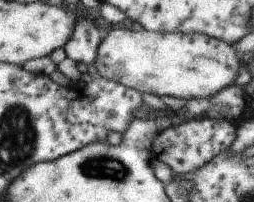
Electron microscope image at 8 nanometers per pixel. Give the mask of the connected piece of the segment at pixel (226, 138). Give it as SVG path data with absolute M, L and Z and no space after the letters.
M202 117L189 119L179 125L165 126L150 145L151 162L163 162L172 169L173 174L179 176L191 173L230 147L237 137L238 123L224 118Z

